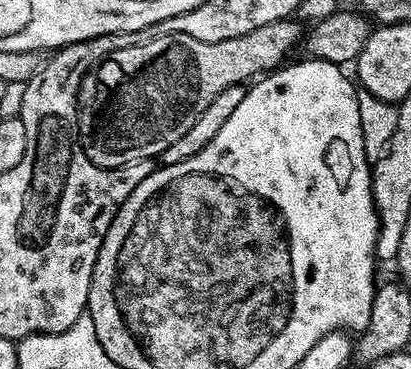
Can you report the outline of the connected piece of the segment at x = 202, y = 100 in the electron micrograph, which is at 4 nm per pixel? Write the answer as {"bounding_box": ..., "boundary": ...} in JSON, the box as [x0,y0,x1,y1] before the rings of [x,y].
{"bounding_box":[76,19,302,169],"boundary":[[[285,19],[283,21],[275,21],[274,23],[266,23],[266,27],[257,27],[255,31],[249,31],[246,35],[238,35],[238,39],[222,39],[222,43],[202,43],[202,39],[194,39],[191,35],[163,33],[154,39],[146,39],[137,45],[115,49],[113,53],[109,53],[103,61],[99,62],[95,68],[85,75],[80,84],[80,89],[76,92],[76,106],[78,107],[76,135],[80,149],[95,165],[106,167],[107,169],[117,169],[126,163],[159,158],[160,154],[166,151],[166,147],[170,147],[170,143],[175,143],[177,139],[182,139],[182,135],[186,135],[186,131],[190,131],[191,125],[194,124],[194,119],[198,119],[198,115],[202,115],[202,111],[206,111],[206,107],[210,107],[211,101],[221,91],[226,91],[226,87],[244,85],[251,82],[257,75],[267,75],[278,69],[288,59],[286,58],[288,52],[295,45],[297,48],[301,44],[302,29],[300,33],[300,28],[302,28],[302,25],[299,20]]]}

